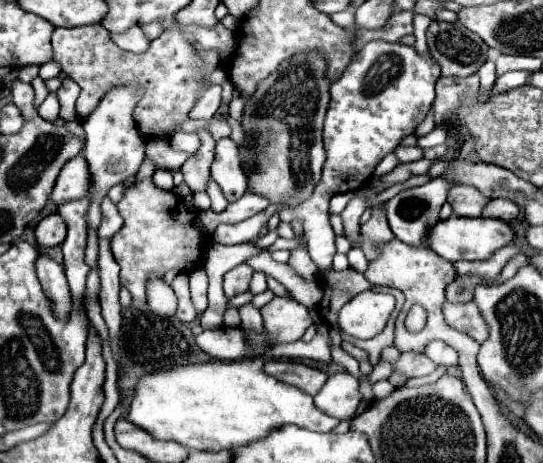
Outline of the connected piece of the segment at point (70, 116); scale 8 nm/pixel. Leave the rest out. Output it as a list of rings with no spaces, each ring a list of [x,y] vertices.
[[[65,78],[63,80],[63,86],[57,90],[57,96],[59,96],[59,102],[63,106],[63,120],[77,120],[77,114],[75,114],[75,102],[79,98],[79,84],[71,78]]]

